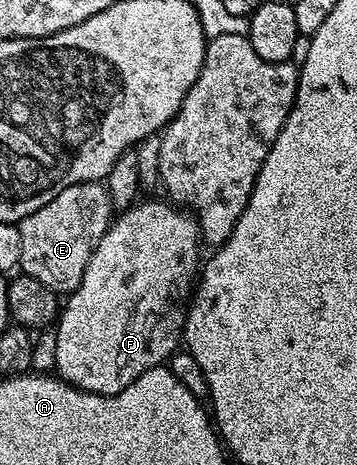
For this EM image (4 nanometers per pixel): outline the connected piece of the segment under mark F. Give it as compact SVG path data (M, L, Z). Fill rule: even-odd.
M145 200L134 203L132 206L124 209L110 223L108 230L103 234L99 246L91 254L91 262L87 262L87 270L83 270L83 282L73 292L68 293L66 302L60 309L59 315L55 321L55 331L57 341L55 342L55 372L61 379L72 384L74 388L81 388L84 392L98 392L101 396L114 396L119 394L139 374L143 374L152 368L160 368L168 361L174 352L178 351L179 345L183 340L185 330L185 313L189 307L191 293L195 288L195 277L199 272L199 260L197 264L197 240L199 241L199 225L192 215L184 207L178 206L172 202L161 200Z

